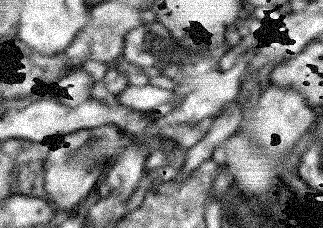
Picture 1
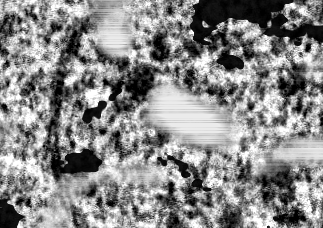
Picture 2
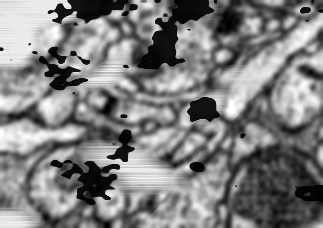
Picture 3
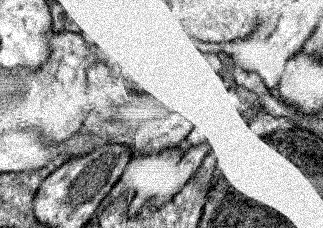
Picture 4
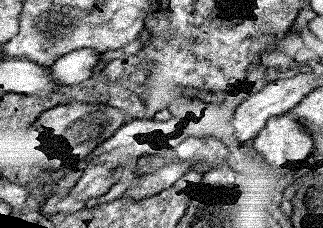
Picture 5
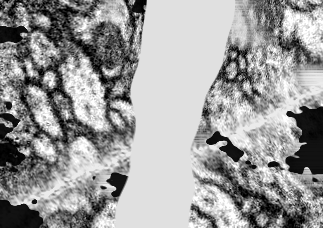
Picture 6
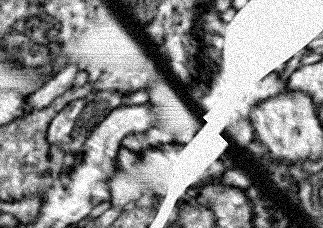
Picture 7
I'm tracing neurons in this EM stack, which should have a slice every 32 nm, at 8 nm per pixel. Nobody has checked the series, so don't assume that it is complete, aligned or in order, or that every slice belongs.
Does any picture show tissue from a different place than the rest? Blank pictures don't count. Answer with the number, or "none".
2

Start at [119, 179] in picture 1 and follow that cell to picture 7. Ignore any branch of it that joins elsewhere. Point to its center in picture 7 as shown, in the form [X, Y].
[129, 190]

